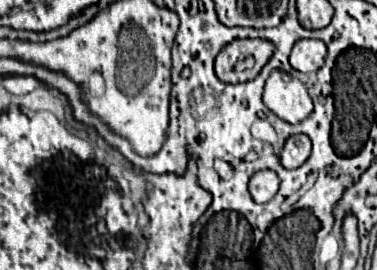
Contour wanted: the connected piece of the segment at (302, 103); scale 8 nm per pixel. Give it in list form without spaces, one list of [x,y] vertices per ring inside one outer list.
[[[273,70],[267,78],[263,88],[263,104],[289,124],[297,124],[313,112],[313,102],[307,88],[297,78],[285,82],[281,70]]]

